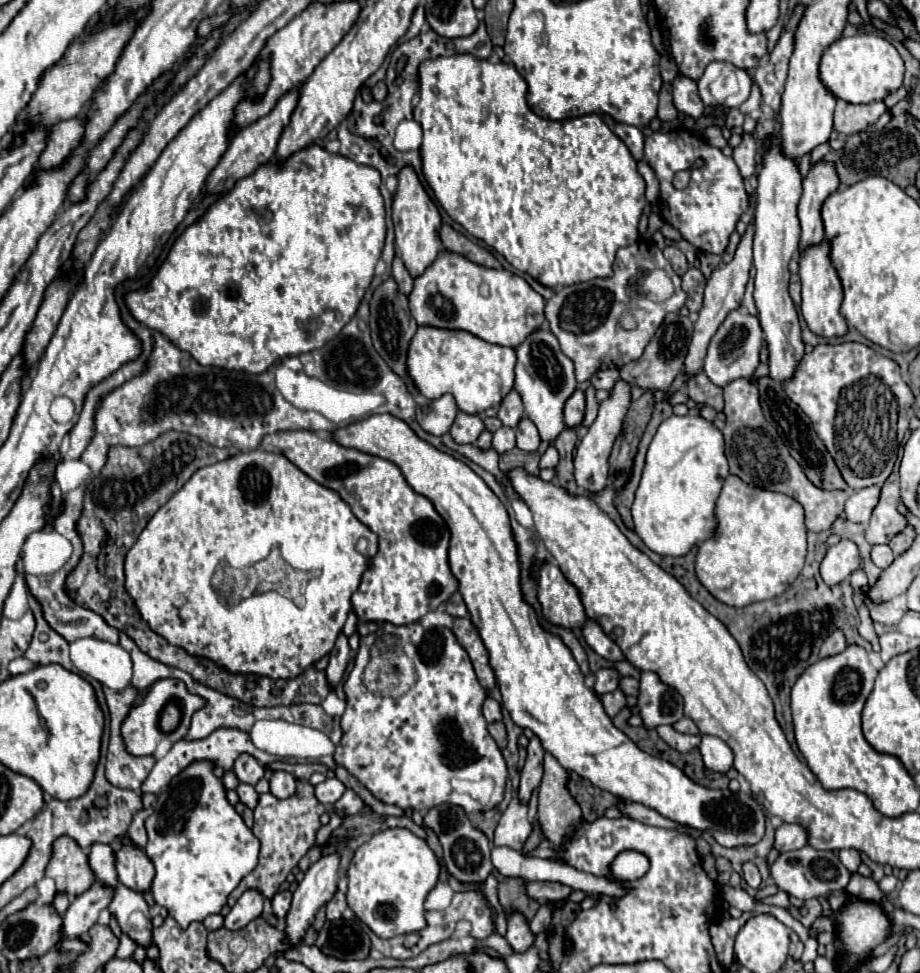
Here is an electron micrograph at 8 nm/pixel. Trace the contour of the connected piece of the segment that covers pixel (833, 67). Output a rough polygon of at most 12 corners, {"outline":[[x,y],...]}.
{"outline":[[878,33],[844,35],[820,79],[836,99],[872,103],[902,87],[904,61]]}

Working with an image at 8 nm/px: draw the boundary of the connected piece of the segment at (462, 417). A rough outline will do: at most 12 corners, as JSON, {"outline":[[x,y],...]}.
{"outline":[[460,411],[450,435],[460,445],[476,443],[484,431],[478,415]]}

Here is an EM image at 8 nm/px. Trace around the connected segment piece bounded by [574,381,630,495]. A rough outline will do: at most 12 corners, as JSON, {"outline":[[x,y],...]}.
{"outline":[[618,381],[582,437],[576,485],[606,489],[608,457],[630,407],[630,385]]}

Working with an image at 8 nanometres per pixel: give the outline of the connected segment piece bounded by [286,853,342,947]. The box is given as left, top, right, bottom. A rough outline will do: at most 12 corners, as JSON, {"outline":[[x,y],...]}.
{"outline":[[342,855],[320,857],[294,891],[286,943],[294,947],[334,897]]}

